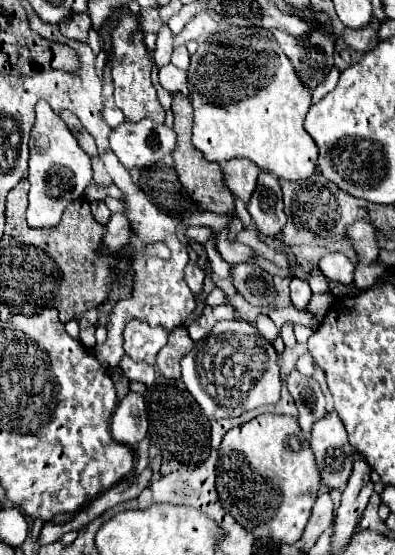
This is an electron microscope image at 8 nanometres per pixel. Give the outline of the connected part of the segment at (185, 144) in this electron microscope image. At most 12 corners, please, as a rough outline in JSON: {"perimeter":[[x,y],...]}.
{"perimeter":[[173,98],[179,180],[203,210],[233,212],[221,166],[191,142],[191,98]]}

